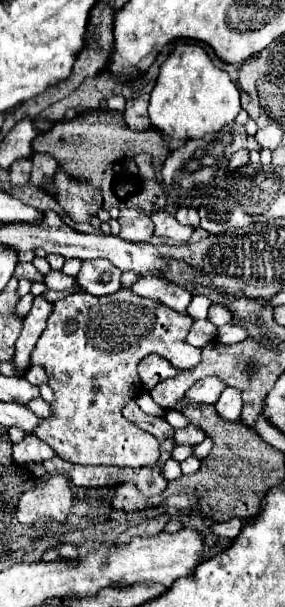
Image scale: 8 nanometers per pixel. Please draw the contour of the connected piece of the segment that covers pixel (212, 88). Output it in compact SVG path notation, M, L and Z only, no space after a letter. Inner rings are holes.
M177 44L159 68L151 92L151 124L173 138L201 138L231 124L241 112L239 88L225 70L219 70L205 48L199 44Z

